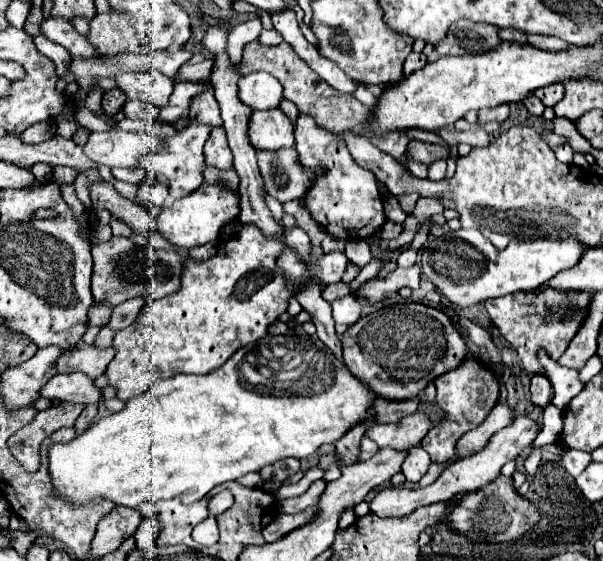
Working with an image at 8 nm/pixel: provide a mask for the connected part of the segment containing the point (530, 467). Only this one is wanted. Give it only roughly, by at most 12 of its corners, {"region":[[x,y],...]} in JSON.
{"region":[[541,448],[533,449],[524,466],[535,475],[541,461]]}

